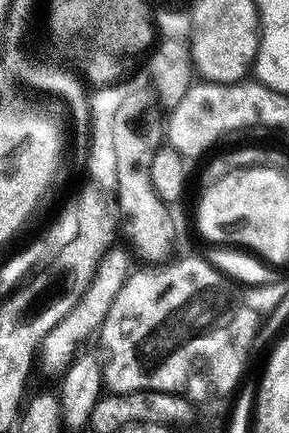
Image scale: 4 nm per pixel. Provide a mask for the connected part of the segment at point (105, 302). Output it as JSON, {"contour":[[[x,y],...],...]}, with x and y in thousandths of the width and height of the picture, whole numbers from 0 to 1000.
{"contour":[[[381,568],[363,582],[287,677],[287,686],[273,686],[273,695],[246,714],[246,723],[232,723],[232,732],[218,732],[218,741],[204,741],[204,751],[190,751],[190,760],[176,760],[176,769],[142,792],[135,824],[142,834],[156,834],[163,855],[197,857],[194,861],[221,859],[270,818],[266,792],[287,790],[304,774],[322,771],[325,776],[346,767],[356,741],[384,714],[384,695],[398,695],[412,667],[426,667],[426,649],[439,649],[453,624],[450,582],[443,577],[433,582],[426,573],[405,568]]]}

